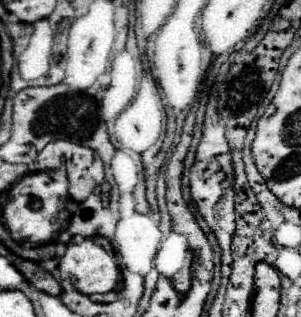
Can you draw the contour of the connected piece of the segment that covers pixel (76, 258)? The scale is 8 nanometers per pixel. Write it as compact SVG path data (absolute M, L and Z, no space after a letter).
M90 238L78 244L70 242L66 254L60 258L58 270L62 280L70 280L78 292L88 296L114 290L120 278L116 258Z

